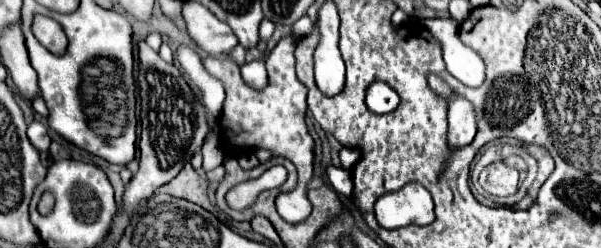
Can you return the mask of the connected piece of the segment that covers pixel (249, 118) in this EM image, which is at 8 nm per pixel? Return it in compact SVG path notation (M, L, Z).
M285 36L269 52L267 56L269 82L263 90L253 90L247 86L242 79L240 67L229 58L209 56L203 60L203 66L207 68L207 72L219 78L227 92L223 114L221 114L223 140L227 140L233 148L269 148L273 156L285 156L295 164L299 172L299 184L297 184L299 188L277 196L277 212L287 222L301 222L309 216L311 204L307 200L307 190L301 190L301 188L307 188L313 176L313 158L315 158L313 154L315 142L309 136L307 124L305 124L308 89L298 80L295 71L293 52L297 42L299 38Z

